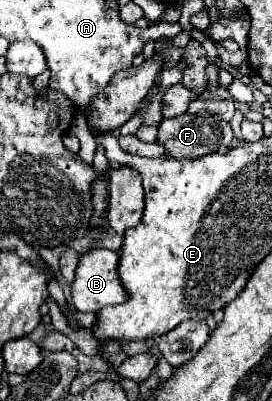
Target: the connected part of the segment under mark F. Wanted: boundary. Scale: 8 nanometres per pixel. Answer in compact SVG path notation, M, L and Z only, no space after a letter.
M202 110L198 114L182 114L176 118L162 120L158 126L158 144L162 144L170 158L200 158L212 152L226 152L232 146L234 134L230 122L222 116Z

